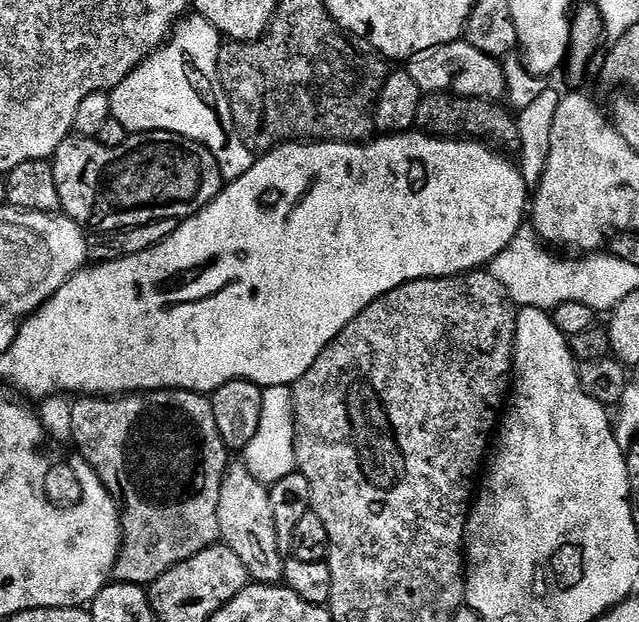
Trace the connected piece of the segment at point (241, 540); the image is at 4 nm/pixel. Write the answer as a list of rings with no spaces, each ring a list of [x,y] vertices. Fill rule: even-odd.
[[[237,464],[226,472],[225,479],[221,482],[221,491],[217,494],[215,509],[221,529],[220,541],[229,546],[231,552],[239,556],[239,560],[243,560],[246,564],[260,564],[279,553],[277,547],[279,527],[273,521],[269,490],[266,483],[251,476],[251,472],[244,464]]]

